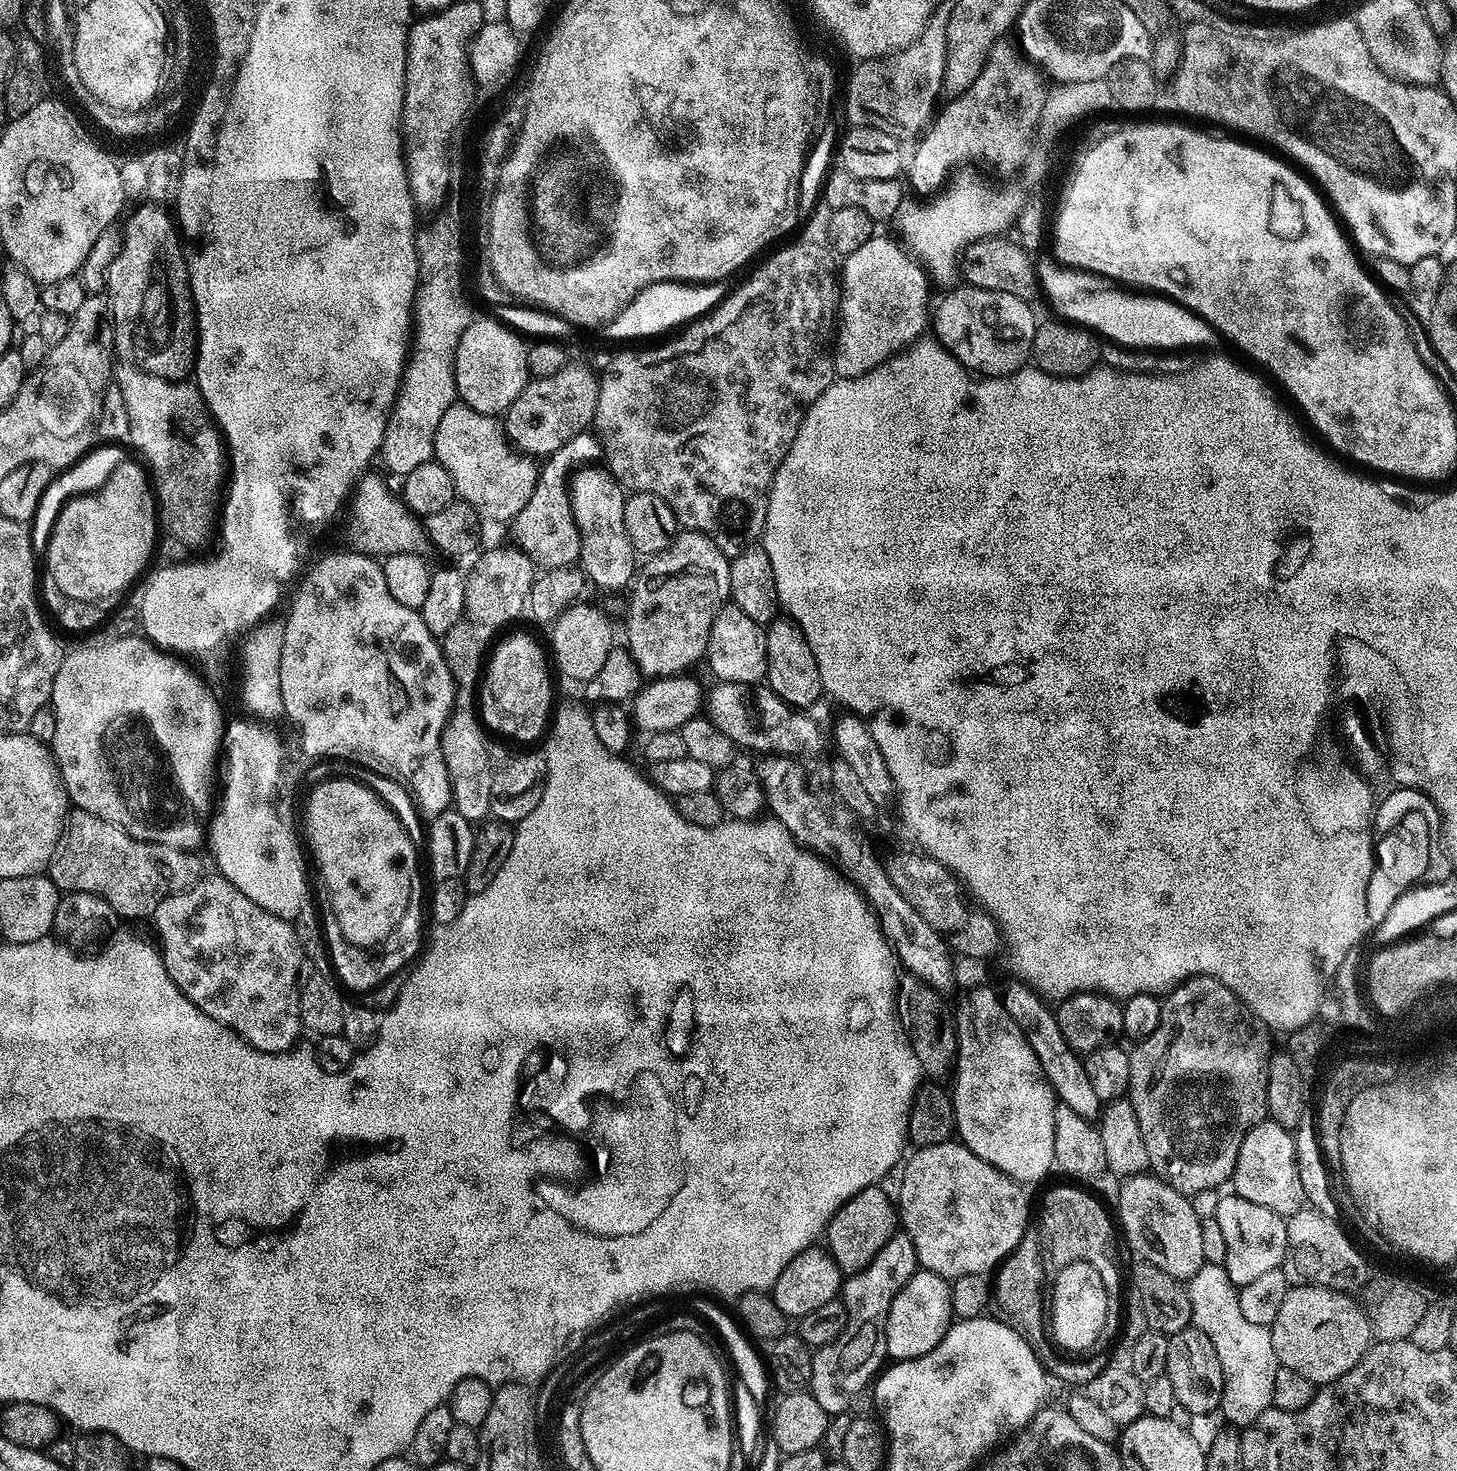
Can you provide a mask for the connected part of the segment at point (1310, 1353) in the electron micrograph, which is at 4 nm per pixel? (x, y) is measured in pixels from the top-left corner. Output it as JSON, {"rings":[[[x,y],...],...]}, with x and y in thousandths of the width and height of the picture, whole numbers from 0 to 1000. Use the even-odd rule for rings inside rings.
{"rings":[[[887,874],[885,875],[883,882],[880,882],[880,888],[872,900],[873,914],[876,925],[881,929],[889,931],[894,934],[894,937],[899,937],[899,939],[904,942],[908,942],[921,937],[931,926],[939,920],[939,917],[943,913],[942,902],[939,898],[939,894],[935,889],[931,886],[927,880],[924,878],[916,878],[912,876],[905,874]]]}

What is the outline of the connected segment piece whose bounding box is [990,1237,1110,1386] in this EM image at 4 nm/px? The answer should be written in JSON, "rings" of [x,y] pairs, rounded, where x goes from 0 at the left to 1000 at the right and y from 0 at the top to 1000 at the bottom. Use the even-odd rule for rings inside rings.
{"rings":[[[704,841],[700,842],[697,849],[691,855],[686,857],[680,868],[680,894],[685,899],[693,901],[693,904],[696,904],[696,907],[699,907],[701,912],[707,915],[710,923],[723,939],[725,937],[730,941],[739,941],[736,942],[745,942],[751,939],[751,937],[754,937],[758,930],[761,929],[762,925],[760,925],[755,918],[749,918],[746,920],[731,920],[721,910],[721,900],[718,897],[718,870],[717,873],[716,869],[714,868],[717,865],[718,857],[716,853],[712,855],[704,855],[702,844],[704,844]],[[697,895],[700,895],[700,897],[697,897]]]}

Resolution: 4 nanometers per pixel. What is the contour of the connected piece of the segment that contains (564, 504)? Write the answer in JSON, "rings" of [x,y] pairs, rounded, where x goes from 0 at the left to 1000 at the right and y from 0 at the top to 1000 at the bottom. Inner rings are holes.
{"rings":[[[402,292],[391,298],[388,303],[386,303],[380,310],[373,313],[367,336],[364,336],[361,344],[350,356],[352,363],[354,364],[353,369],[362,378],[365,379],[369,384],[374,387],[389,386],[397,381],[398,361],[393,349],[391,326],[395,318],[395,315],[401,317],[404,315],[403,313],[412,312],[412,310],[412,300],[406,293]]]}

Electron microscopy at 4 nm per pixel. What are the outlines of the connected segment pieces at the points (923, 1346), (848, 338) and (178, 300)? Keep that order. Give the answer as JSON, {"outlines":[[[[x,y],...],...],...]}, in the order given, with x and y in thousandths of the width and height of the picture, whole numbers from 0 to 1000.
{"outlines":[[[[630,863],[622,872],[622,874],[616,877],[611,888],[607,905],[609,921],[615,926],[635,922],[638,918],[641,918],[641,915],[644,915],[644,912],[647,912],[654,899],[651,871],[640,865]]],[[[600,160],[594,165],[590,170],[579,175],[578,182],[575,185],[575,192],[577,194],[577,206],[575,207],[575,225],[572,228],[572,239],[571,241],[571,248],[574,249],[574,256],[577,257],[586,257],[591,256],[595,253],[598,253],[604,247],[607,247],[612,242],[620,239],[624,234],[627,234],[628,231],[632,230],[635,228],[634,222],[638,220],[638,207],[637,209],[637,193],[638,194],[638,187],[636,186],[634,180],[633,180],[628,174],[624,173],[621,168],[617,165],[614,165],[611,162],[604,162]]],[[[102,137],[97,138],[96,141],[91,144],[91,148],[86,152],[84,152],[85,159],[85,167],[82,171],[82,175],[77,179],[74,184],[74,192],[73,194],[73,201],[75,202],[75,220],[78,224],[78,237],[80,240],[82,239],[86,245],[89,247],[94,247],[95,250],[100,253],[105,253],[107,256],[111,256],[115,258],[128,259],[132,255],[135,249],[135,209],[132,207],[132,198],[129,194],[129,178],[127,169],[125,168],[125,160],[122,157],[121,150],[119,145],[115,141],[105,142]]]]}

